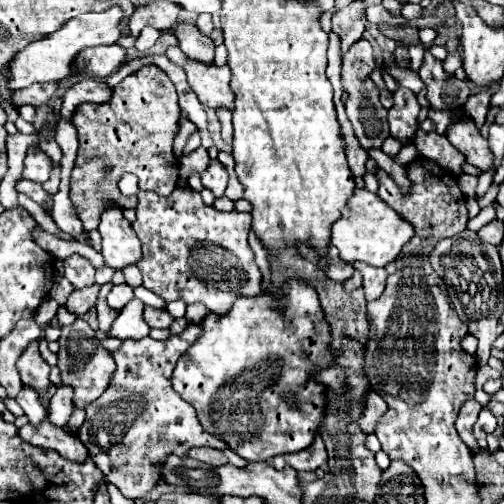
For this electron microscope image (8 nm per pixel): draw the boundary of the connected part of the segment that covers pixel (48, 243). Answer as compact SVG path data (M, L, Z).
M36 228L36 230L34 230L34 240L36 240L44 250L48 250L54 258L64 260L64 258L68 258L70 254L80 254L80 256L84 256L86 260L90 260L90 264L92 264L94 268L102 268L102 266L104 266L102 254L96 252L96 250L92 250L88 244L82 244L82 242L64 242L64 240L52 236L52 234L46 234L42 228Z

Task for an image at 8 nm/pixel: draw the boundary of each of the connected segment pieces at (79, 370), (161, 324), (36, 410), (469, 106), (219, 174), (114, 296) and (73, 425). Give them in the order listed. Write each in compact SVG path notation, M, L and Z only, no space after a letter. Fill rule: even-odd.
M76 318L70 326L60 326L60 350L58 350L58 366L62 370L62 384L70 384L74 388L74 404L86 408L92 400L96 400L108 386L116 364L112 354L102 346L102 342L94 336L94 330L86 320Z
M144 308L144 320L148 322L150 328L168 328L170 322L174 320L164 308L158 310L158 308Z
M22 386L20 394L16 396L18 404L22 406L24 414L30 418L30 422L36 426L44 420L46 416L46 410L40 406L40 400L38 400L38 392L32 388L32 386Z
M494 82L494 84L492 84L490 88L486 88L484 92L470 96L468 102L466 102L466 112L468 112L470 118L476 120L476 126L478 126L478 128L482 128L482 124L484 124L484 120L486 120L488 106L490 106L490 98L492 98L492 94L494 94L496 88L498 88L498 82Z
M210 160L208 168L202 172L202 184L206 188L210 188L216 198L220 198L224 194L224 190L226 190L226 184L228 184L226 166L220 164L218 160Z
M120 284L120 286L114 286L106 298L108 306L110 308L116 308L116 310L122 310L130 300L134 298L134 292L128 284Z
M74 406L73 413L67 424L68 431L76 433L86 418L86 411Z

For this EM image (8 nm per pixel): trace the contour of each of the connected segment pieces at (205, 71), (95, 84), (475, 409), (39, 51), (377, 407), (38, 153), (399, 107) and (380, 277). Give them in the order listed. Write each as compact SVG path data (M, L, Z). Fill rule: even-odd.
M168 46L166 56L184 68L192 90L196 92L198 100L206 108L226 106L232 110L234 106L234 92L230 90L230 68L228 66L206 66L204 62L192 62L178 46Z
M86 78L76 82L74 86L70 86L64 94L64 102L62 102L62 116L72 116L72 112L76 110L76 106L84 104L84 102L108 102L112 98L112 90L106 88L104 80L96 80L96 78Z
M466 398L464 404L460 406L460 412L458 412L458 418L456 418L456 430L458 430L460 438L468 444L468 448L472 452L478 450L478 444L476 444L476 440L472 436L472 424L476 422L480 410L482 410L482 406L474 398Z
M118 6L106 10L106 12L88 12L78 18L68 20L60 30L50 34L44 40L28 44L24 50L20 50L14 60L10 62L10 80L8 88L26 88L34 82L56 82L70 74L70 64L76 58L76 54L88 46L100 46L100 44L114 44L120 38L118 22L122 18L122 10Z
M370 392L368 394L368 398L366 398L366 412L364 412L364 416L362 416L362 430L366 430L366 434L370 434L370 432L374 432L374 428L376 428L376 422L382 418L382 414L388 410L386 408L388 404L378 396L378 394L374 394L374 392Z
M30 148L24 160L24 178L34 182L46 182L50 174L50 158L40 148Z
M398 84L398 90L392 94L394 106L388 110L388 124L390 134L404 144L408 144L414 138L414 132L418 128L416 116L420 112L420 104L416 100L416 94L404 86Z
M354 262L354 268L362 274L364 278L364 292L366 292L366 300L376 300L382 290L384 290L384 284L386 284L386 270L384 268L374 268L374 266L368 266L364 262Z

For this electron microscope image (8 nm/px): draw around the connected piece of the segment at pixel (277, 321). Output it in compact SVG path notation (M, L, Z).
M290 280L284 286L282 300L274 300L268 294L238 298L226 316L208 314L202 328L202 336L178 360L172 374L172 386L196 408L204 430L224 438L224 442L248 462L266 462L278 454L308 448L320 426L326 402L324 386L314 380L314 374L320 368L328 368L334 360L326 348L330 344L330 332L316 290L300 280Z

